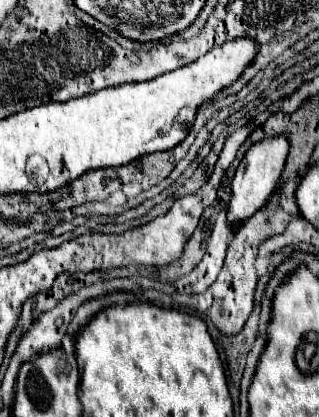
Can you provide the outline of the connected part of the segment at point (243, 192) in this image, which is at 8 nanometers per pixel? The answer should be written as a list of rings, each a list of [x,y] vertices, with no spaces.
[[[284,134],[264,138],[248,148],[232,180],[232,200],[228,204],[230,222],[244,222],[246,218],[250,218],[250,214],[254,214],[258,208],[262,208],[268,202],[282,176],[288,152],[290,152],[290,140]]]

